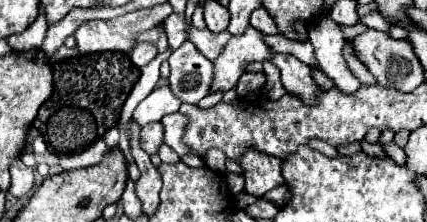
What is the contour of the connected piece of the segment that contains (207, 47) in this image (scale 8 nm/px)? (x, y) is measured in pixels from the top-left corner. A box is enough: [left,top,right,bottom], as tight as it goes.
[189,26,231,62]

